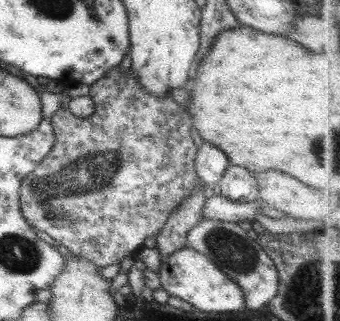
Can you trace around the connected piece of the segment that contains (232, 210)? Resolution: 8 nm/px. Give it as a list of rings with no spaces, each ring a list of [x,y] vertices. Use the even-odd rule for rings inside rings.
[[[212,195],[206,199],[202,206],[202,218],[221,220],[238,223],[248,220],[252,223],[255,220],[256,212],[260,212],[258,202],[249,203],[230,200],[222,195]]]

